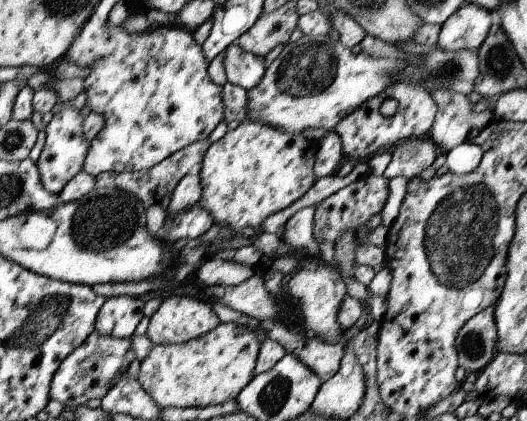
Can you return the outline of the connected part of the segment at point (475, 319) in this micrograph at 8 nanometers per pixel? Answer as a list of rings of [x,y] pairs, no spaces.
[[[488,306],[472,316],[456,336],[458,365],[467,374],[478,374],[492,362],[497,352],[495,308]]]

